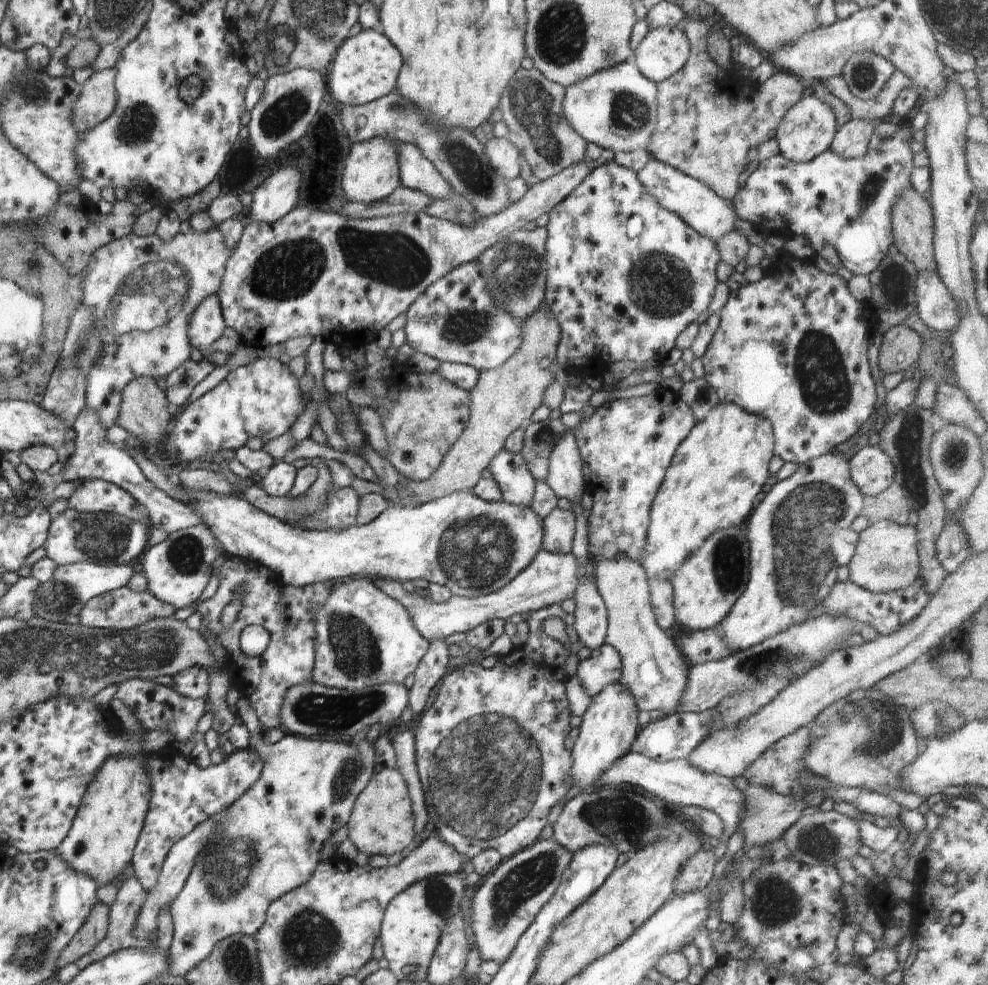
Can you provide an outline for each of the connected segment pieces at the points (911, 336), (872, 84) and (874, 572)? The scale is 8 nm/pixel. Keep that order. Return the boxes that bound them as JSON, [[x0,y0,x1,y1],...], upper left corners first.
[[880,325,923,375],[840,52,895,101],[847,521,921,593]]

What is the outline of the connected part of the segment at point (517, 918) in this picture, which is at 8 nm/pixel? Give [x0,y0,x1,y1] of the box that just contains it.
[467,839,572,963]

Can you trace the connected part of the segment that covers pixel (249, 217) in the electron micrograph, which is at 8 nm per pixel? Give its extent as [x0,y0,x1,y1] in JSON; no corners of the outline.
[246,168,302,223]

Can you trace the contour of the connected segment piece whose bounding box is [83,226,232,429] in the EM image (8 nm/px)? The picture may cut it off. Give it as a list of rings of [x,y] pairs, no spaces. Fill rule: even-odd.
[[[218,226],[208,232],[196,232],[192,228],[186,234],[176,234],[170,241],[160,239],[156,233],[144,237],[131,233],[94,252],[86,267],[83,301],[97,318],[94,326],[100,334],[102,352],[86,376],[84,409],[92,410],[104,428],[109,429],[118,422],[122,393],[130,382],[142,377],[167,378],[190,359],[193,349],[188,331],[190,316],[204,298],[218,293],[231,252]]]

